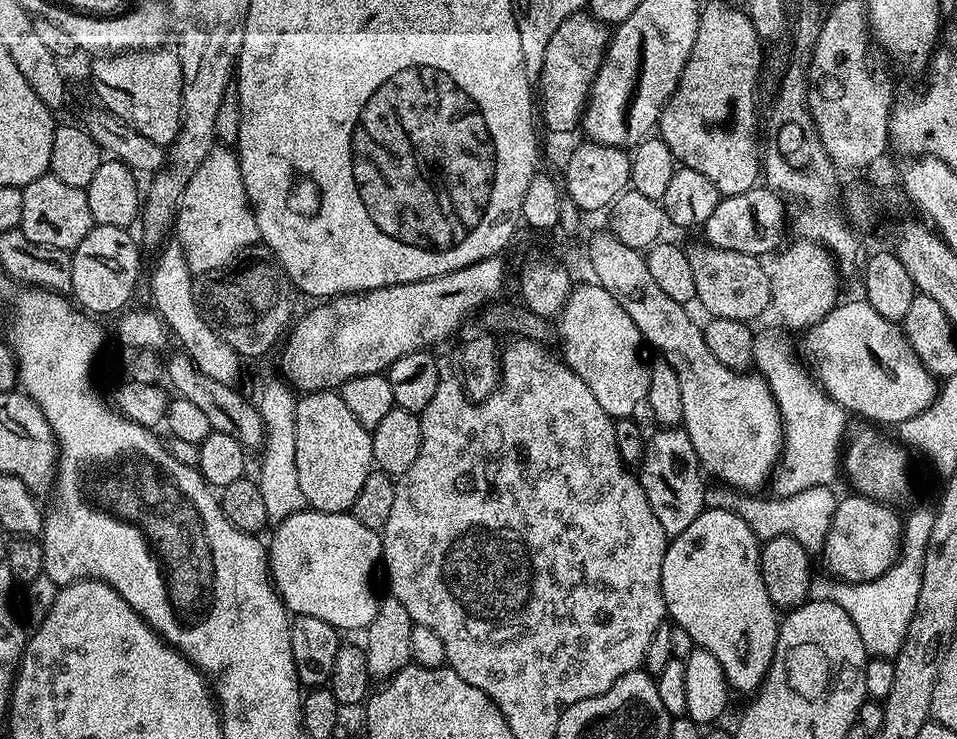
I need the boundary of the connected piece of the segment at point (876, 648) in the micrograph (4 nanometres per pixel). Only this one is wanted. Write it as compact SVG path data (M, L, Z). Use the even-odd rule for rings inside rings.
M929 507L914 509L909 514L908 520L906 516L902 524L902 547L899 557L892 568L886 570L886 574L861 584L846 584L832 578L823 578L824 580L816 578L812 581L811 595L815 599L833 600L848 611L869 657L894 658L900 653L918 598L920 571L924 565L926 542L930 538L933 515L933 509Z

